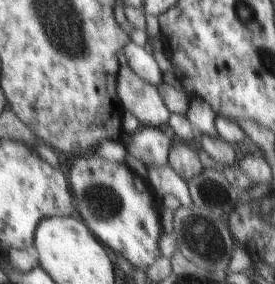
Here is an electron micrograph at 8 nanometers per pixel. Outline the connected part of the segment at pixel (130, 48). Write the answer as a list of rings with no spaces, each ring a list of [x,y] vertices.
[[[132,39],[127,42],[124,52],[127,64],[134,74],[142,77],[146,82],[153,84],[155,87],[163,82],[163,72],[156,63],[155,54],[150,54],[145,47],[134,43]]]

